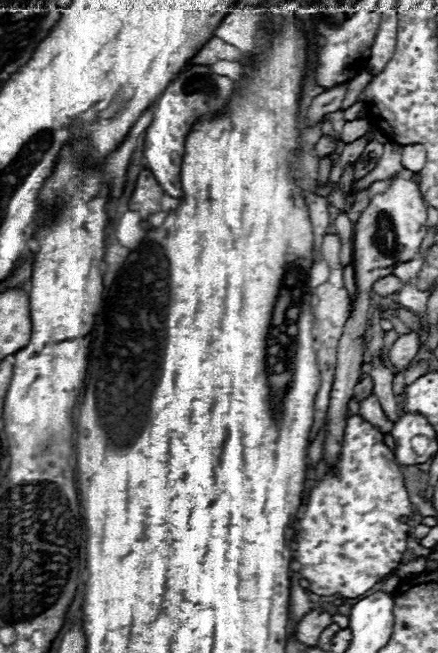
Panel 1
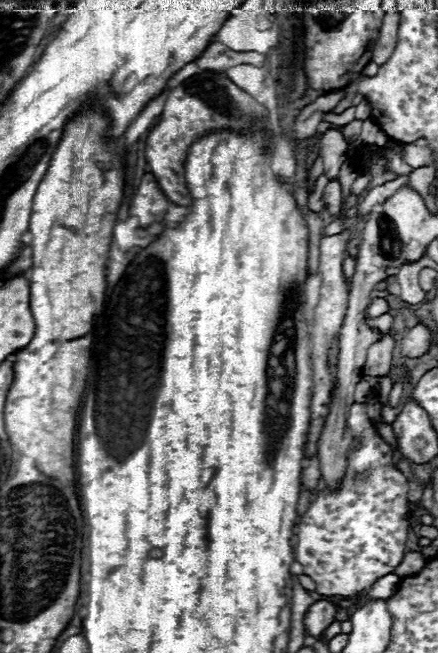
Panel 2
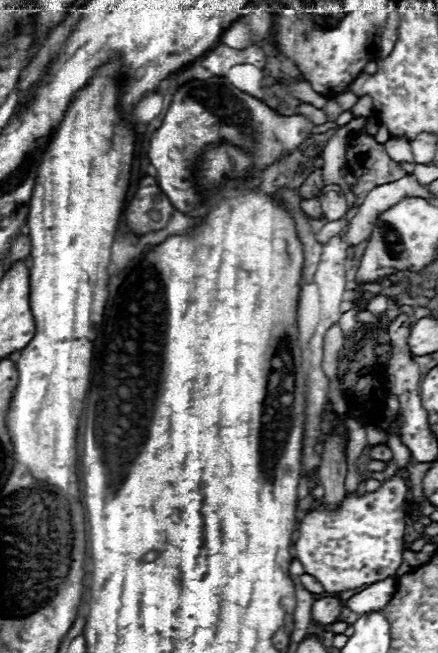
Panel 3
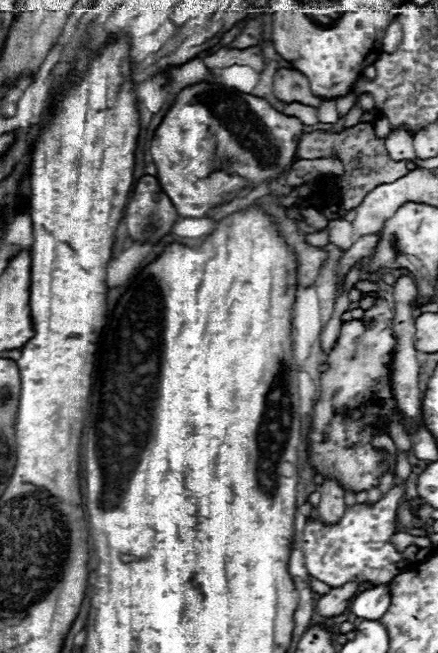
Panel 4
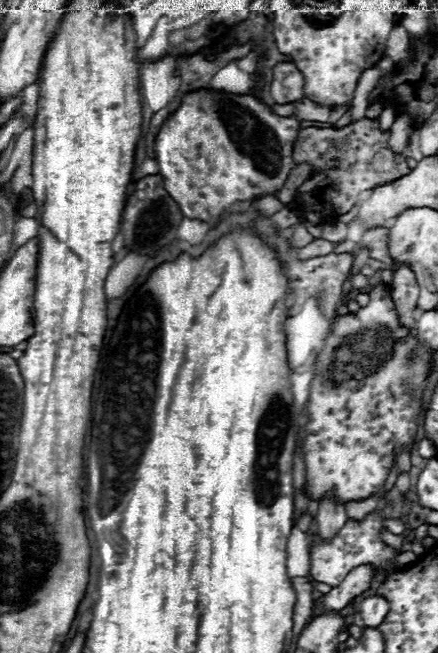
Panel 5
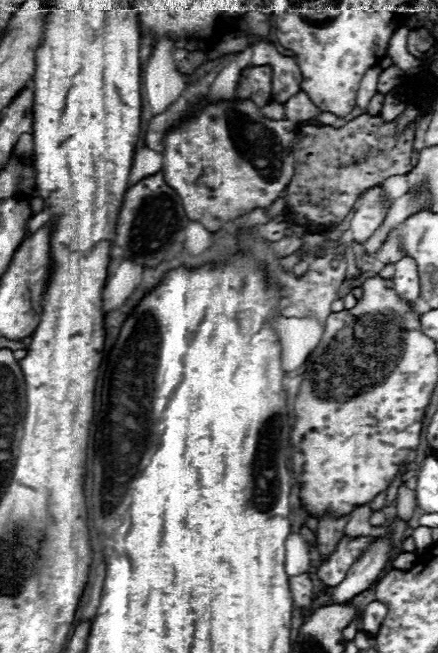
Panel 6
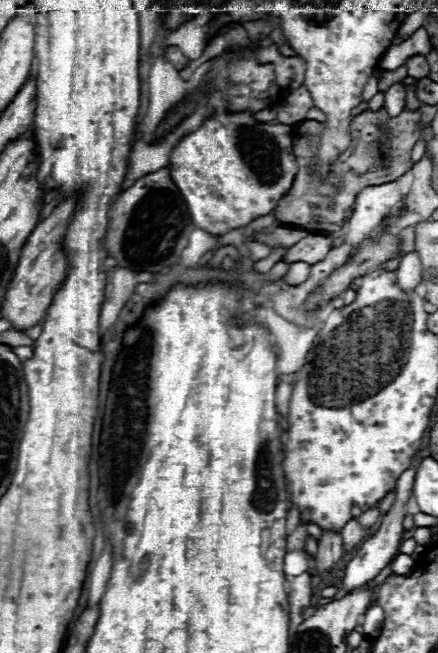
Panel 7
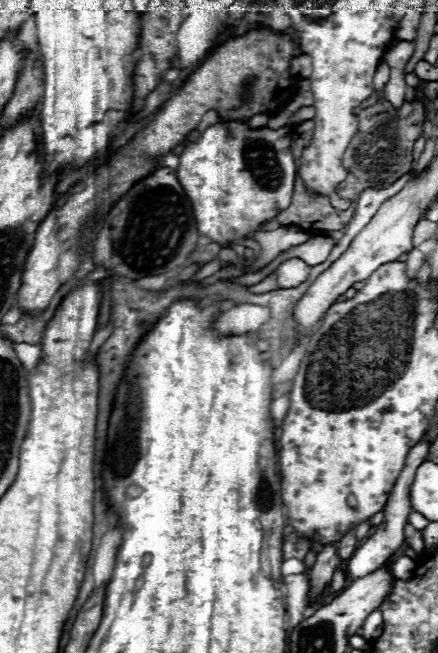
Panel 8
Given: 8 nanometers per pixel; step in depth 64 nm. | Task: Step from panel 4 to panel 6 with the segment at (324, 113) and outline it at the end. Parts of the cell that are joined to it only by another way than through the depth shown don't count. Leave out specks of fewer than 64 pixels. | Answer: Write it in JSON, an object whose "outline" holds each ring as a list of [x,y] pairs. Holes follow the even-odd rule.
{"outline":[[[300,90],[298,94],[294,94],[294,96],[292,96],[288,102],[284,102],[282,106],[284,106],[284,118],[286,118],[286,120],[292,120],[292,122],[312,120],[312,118],[320,112],[304,90]]]}

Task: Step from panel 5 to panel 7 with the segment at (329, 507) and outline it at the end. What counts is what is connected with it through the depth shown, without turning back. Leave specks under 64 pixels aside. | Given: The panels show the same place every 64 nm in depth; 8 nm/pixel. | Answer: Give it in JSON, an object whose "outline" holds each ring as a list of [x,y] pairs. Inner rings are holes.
{"outline":[[[324,532],[318,540],[318,554],[316,554],[316,570],[324,576],[330,574],[330,570],[340,562],[342,558],[342,536],[340,534],[328,534]]]}

